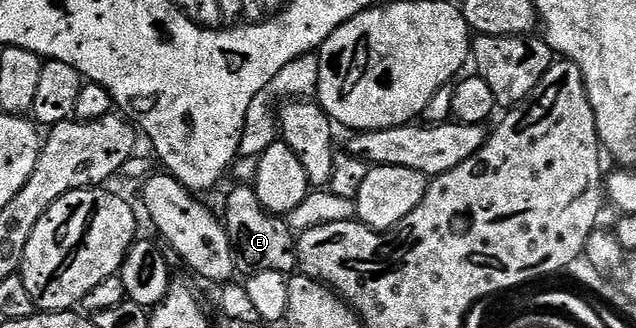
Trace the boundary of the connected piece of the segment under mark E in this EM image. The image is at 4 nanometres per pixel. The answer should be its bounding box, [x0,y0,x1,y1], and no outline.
[222,183,297,277]

